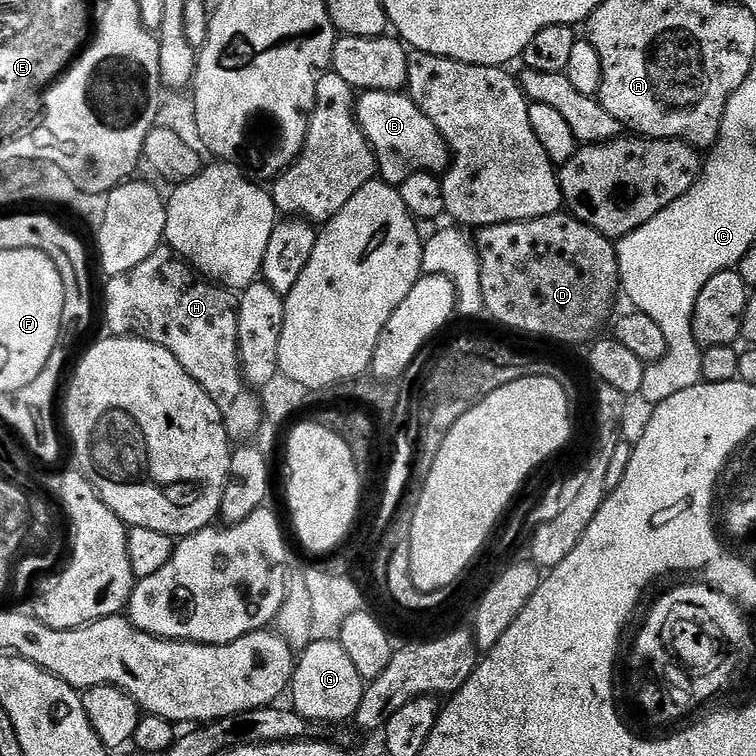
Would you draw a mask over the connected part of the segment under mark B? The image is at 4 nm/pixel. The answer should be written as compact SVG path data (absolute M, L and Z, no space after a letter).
M403 91L360 92L356 96L356 121L376 156L378 176L385 184L399 186L410 174L419 172L447 172L450 153L444 135Z

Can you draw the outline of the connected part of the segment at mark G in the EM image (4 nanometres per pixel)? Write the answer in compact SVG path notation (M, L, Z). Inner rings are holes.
M339 639L335 640L312 640L299 653L296 668L292 671L292 682L290 685L290 707L306 721L320 724L340 724L343 720L351 721L356 715L358 706L362 706L362 694L366 687L366 681L358 674L354 661L342 650Z

